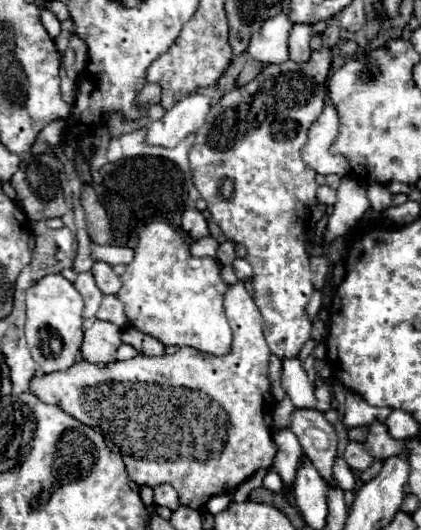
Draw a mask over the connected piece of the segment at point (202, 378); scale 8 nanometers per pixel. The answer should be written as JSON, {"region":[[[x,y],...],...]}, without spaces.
{"region":[[[242,282],[228,288],[224,310],[232,328],[232,348],[224,356],[184,346],[172,356],[140,354],[124,362],[106,364],[104,368],[80,360],[68,372],[34,376],[30,392],[42,402],[62,408],[78,422],[100,428],[106,446],[122,456],[130,480],[138,486],[146,484],[154,488],[156,484],[170,484],[176,488],[182,504],[202,508],[212,496],[230,494],[244,480],[252,478],[254,472],[268,468],[276,454],[272,442],[272,412],[276,402],[270,394],[268,380],[272,352],[262,334],[262,314]]]}

